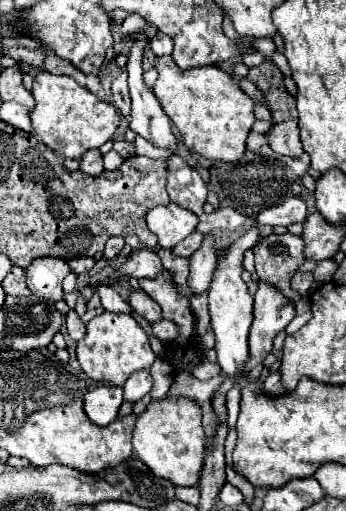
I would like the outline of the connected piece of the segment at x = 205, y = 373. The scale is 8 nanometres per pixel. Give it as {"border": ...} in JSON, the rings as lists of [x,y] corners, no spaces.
{"border":[[[199,362],[191,368],[191,376],[197,380],[209,380],[219,374],[221,374],[221,368],[217,364],[209,364],[209,362]]]}

